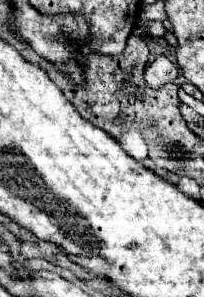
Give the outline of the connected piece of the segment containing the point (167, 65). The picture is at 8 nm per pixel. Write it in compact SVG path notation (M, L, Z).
M159 55L143 73L143 79L147 83L147 87L151 89L159 89L165 83L171 83L179 77L179 69L173 61L169 61L165 55Z

